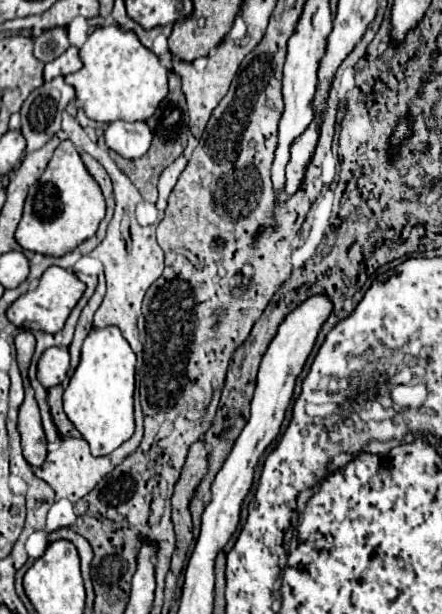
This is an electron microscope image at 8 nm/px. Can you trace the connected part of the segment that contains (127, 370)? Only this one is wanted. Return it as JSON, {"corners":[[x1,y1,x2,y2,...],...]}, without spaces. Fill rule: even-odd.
{"corners":[[94,328,86,336,80,364,64,390,64,412,90,444,94,456,110,454,134,434,134,366,136,354,118,328]]}

